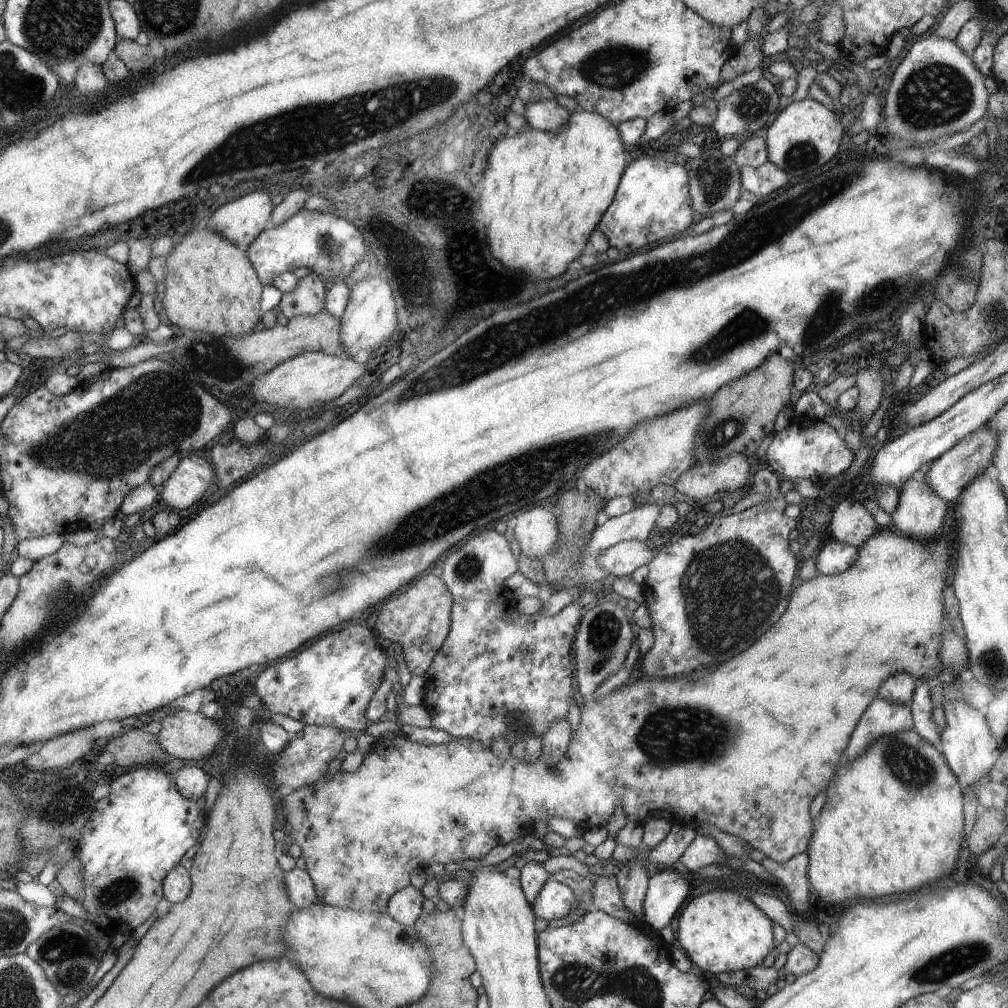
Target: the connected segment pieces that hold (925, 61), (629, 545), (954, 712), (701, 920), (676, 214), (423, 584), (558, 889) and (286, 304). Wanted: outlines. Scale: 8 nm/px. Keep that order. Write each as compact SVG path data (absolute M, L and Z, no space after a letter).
M932 34L904 51L906 56L892 74L883 109L886 130L897 136L900 146L916 146L924 142L929 146L934 138L968 130L987 113L990 94L985 85L986 77L976 68L971 55L967 55L956 42Z
M620 541L604 551L594 565L614 577L630 577L637 568L646 566L653 559L652 552L644 541Z
M947 701L942 708L945 710L946 726L939 736L938 749L957 775L963 792L966 792L966 788L974 783L981 788L992 766L998 760L1000 752L996 740L991 735L992 731L988 726L987 718L978 709L972 708L972 705L964 701Z
M715 889L694 897L682 908L676 936L691 962L713 977L757 967L776 946L772 928L772 922L747 896Z
M638 151L626 168L618 187L616 198L601 218L600 229L622 254L632 254L644 246L672 240L684 232L694 218L690 206L688 172L680 160L669 163L651 156L650 151Z
M424 572L413 584L408 584L403 592L382 602L374 628L383 639L390 640L390 643L398 642L402 646L404 662L412 675L427 676L430 664L449 637L448 626L452 626L450 608L453 606L453 594L445 582L431 572Z
M549 879L534 900L533 912L537 918L548 922L561 921L574 910L576 904L578 900L570 886Z
M309 272L307 276L299 279L296 288L283 293L280 304L278 304L279 313L274 310L266 311L266 316L262 316L262 326L271 329L278 323L297 316L317 315L325 308L327 294L328 291L322 278L316 273Z

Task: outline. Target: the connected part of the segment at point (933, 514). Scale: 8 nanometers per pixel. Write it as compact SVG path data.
M919 474L909 478L899 490L899 503L891 514L893 527L909 537L925 541L944 537L942 530L944 524L949 524L950 507L942 497L935 495L924 474Z

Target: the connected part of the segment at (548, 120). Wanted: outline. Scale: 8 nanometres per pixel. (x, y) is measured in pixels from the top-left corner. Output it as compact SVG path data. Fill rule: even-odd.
M556 100L538 101L525 106L525 119L530 128L542 132L562 130L569 122L571 111Z

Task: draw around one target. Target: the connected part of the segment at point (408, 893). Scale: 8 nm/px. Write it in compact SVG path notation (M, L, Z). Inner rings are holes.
M410 885L394 895L389 901L386 912L393 920L400 921L402 925L413 926L423 912L423 898L421 890Z

